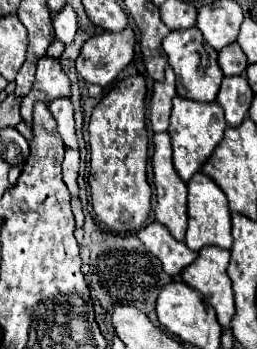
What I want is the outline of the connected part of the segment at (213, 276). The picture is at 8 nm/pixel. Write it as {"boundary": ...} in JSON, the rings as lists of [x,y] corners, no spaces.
{"boundary":[[[205,246],[203,250],[199,250],[195,262],[181,272],[183,282],[199,290],[205,296],[205,300],[215,308],[217,320],[223,328],[229,328],[231,318],[235,314],[231,280],[227,278],[229,258],[229,250]]]}

